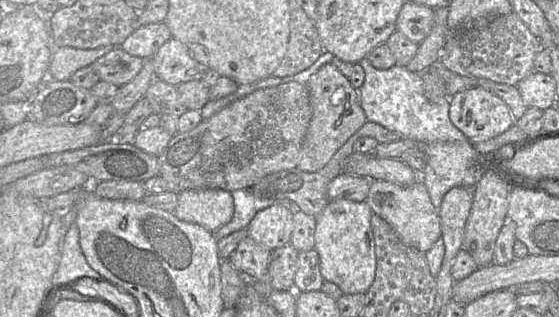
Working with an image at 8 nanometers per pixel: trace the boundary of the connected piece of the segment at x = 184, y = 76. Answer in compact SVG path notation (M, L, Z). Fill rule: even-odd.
M173 37L158 49L151 61L157 79L173 86L200 80L210 70L192 57L186 44Z

